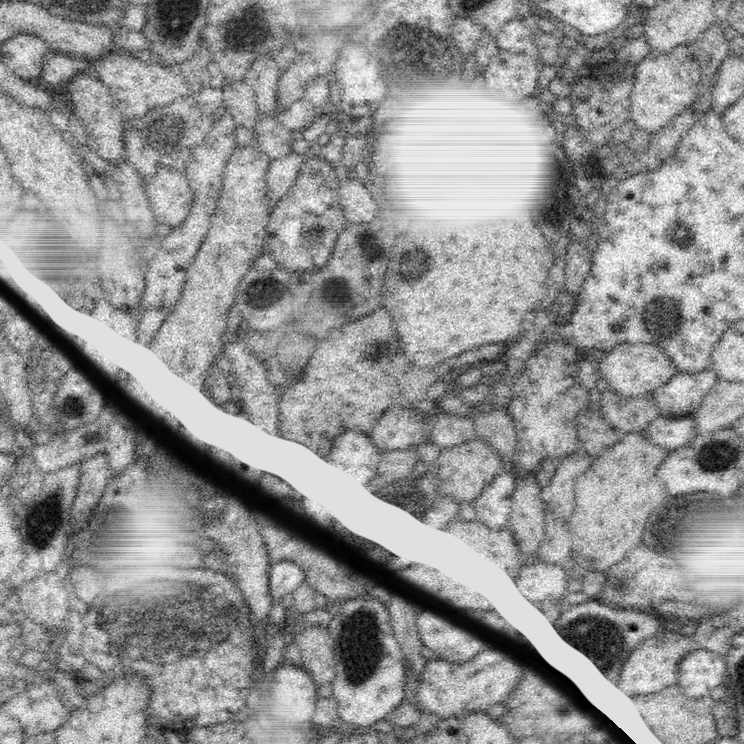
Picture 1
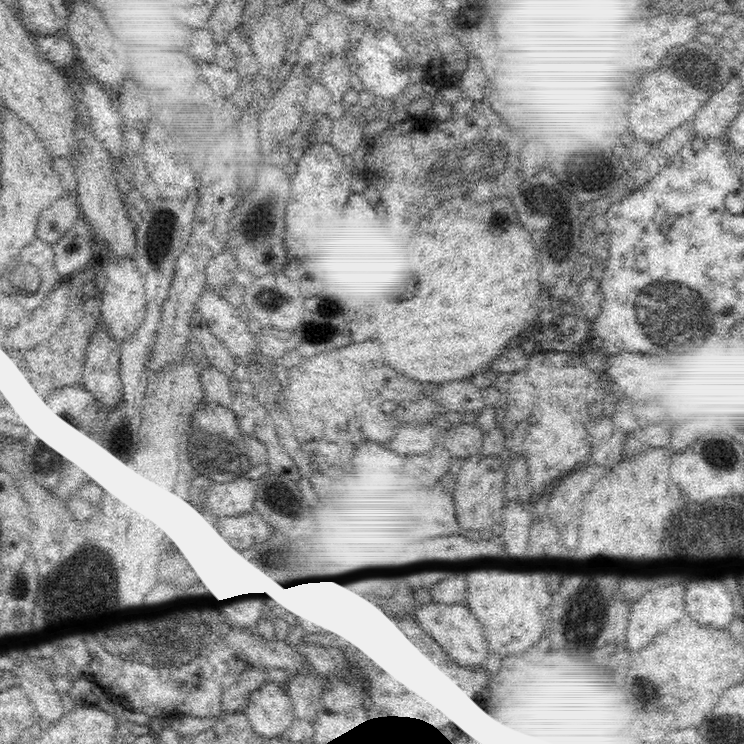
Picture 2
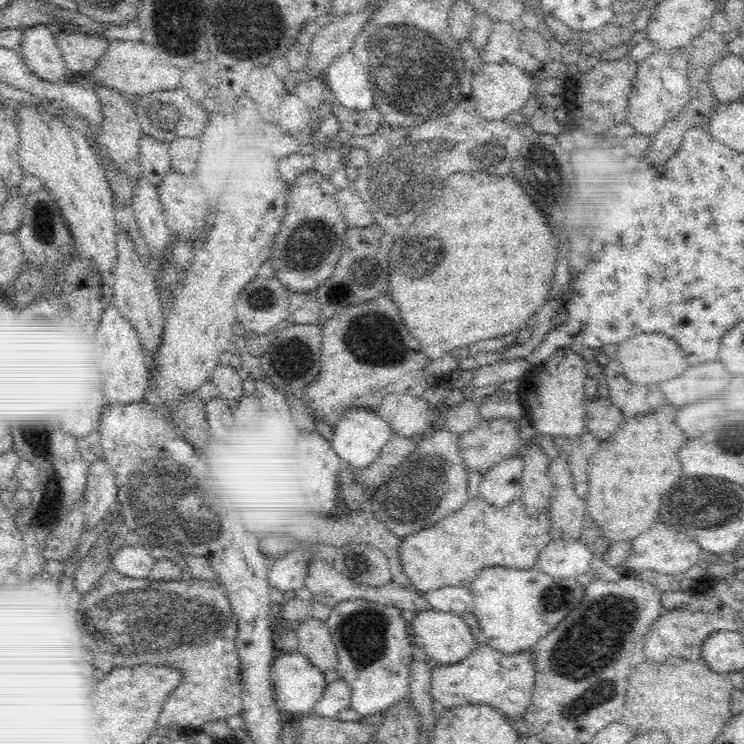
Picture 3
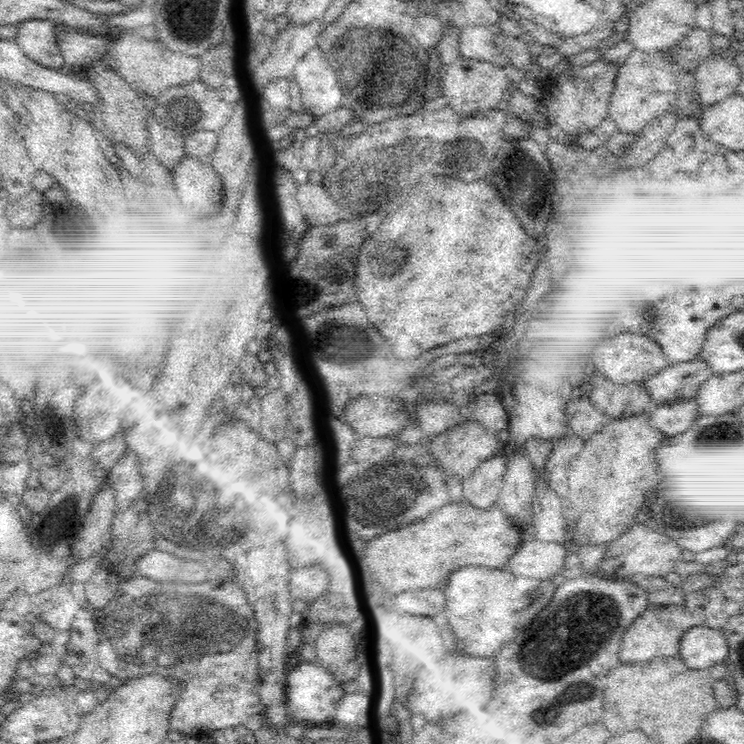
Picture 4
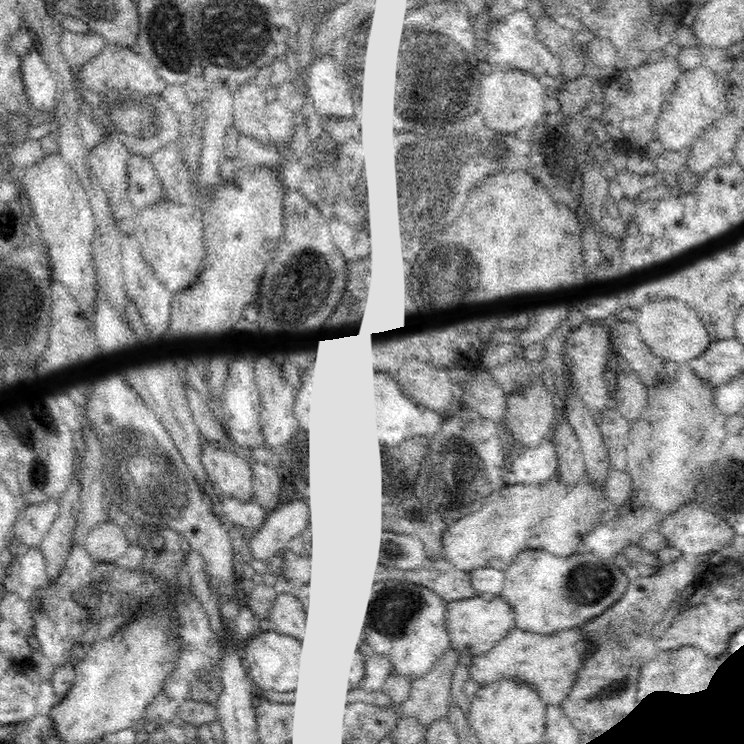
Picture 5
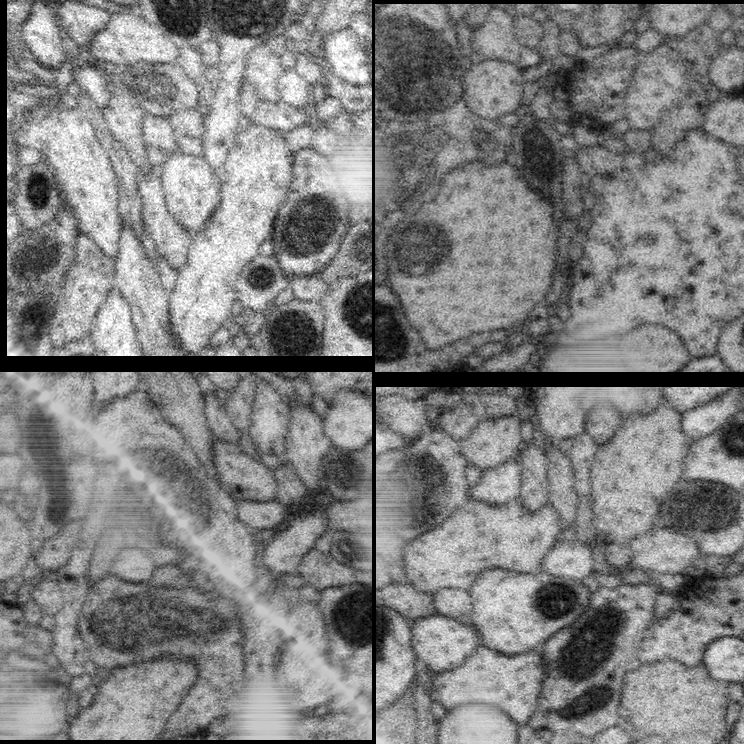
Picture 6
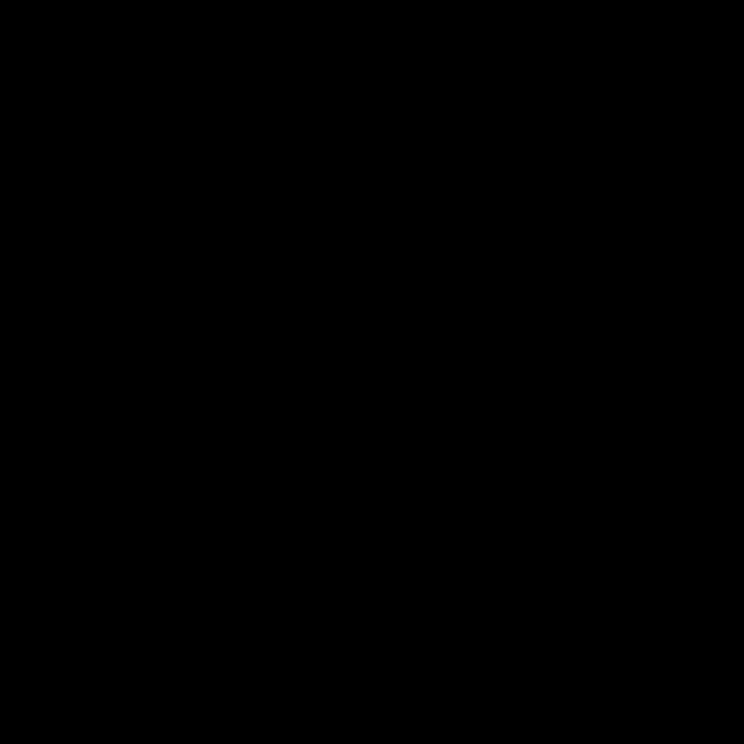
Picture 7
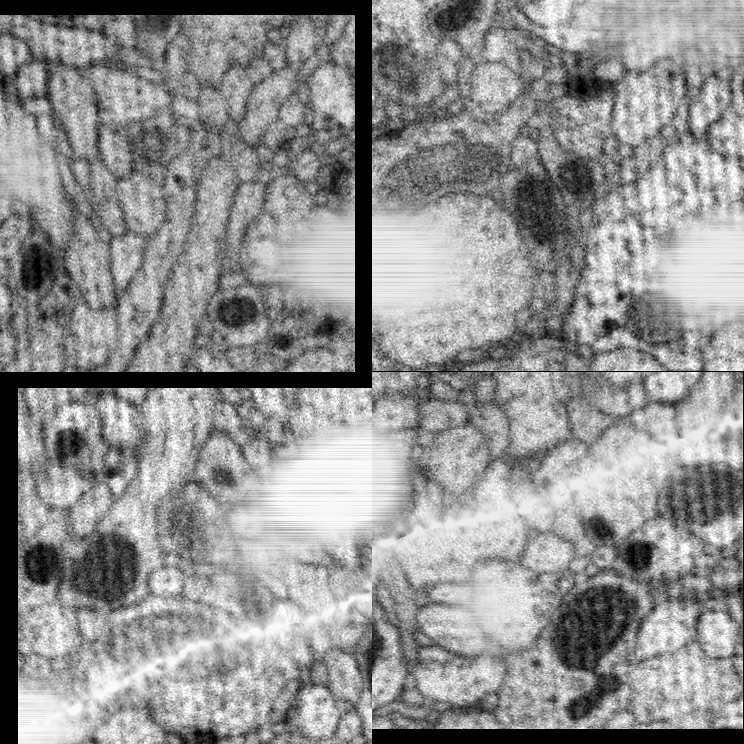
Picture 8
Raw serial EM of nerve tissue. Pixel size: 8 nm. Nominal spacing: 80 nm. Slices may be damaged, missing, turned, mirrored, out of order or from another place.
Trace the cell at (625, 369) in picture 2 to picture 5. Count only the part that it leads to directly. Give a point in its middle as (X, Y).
(673, 331)

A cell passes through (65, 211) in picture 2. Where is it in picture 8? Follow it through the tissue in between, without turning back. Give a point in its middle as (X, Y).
(9, 239)

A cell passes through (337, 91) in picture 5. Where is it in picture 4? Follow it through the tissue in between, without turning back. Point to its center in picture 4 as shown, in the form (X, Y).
(321, 92)

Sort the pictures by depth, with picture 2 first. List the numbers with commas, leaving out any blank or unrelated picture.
2, 8, 1, 4, 3, 6, 5

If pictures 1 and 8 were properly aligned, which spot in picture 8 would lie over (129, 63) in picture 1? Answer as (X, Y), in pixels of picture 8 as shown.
(110, 71)

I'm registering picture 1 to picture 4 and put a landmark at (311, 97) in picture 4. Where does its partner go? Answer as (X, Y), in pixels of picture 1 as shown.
(350, 93)

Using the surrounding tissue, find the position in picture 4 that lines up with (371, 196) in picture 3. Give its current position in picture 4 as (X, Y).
(337, 195)

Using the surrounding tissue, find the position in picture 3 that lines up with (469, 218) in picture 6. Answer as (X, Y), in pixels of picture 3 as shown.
(473, 222)

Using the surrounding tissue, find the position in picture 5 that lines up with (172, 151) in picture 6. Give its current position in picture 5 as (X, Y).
(152, 194)

